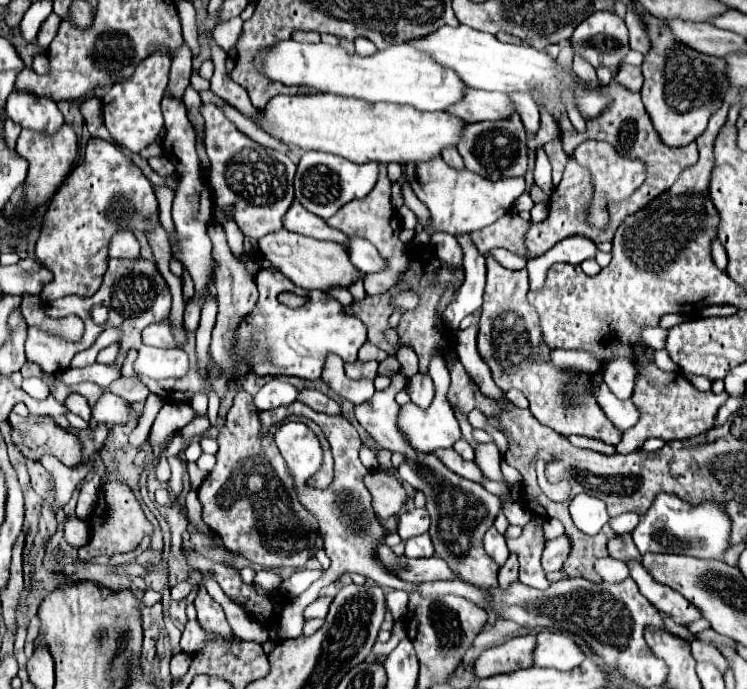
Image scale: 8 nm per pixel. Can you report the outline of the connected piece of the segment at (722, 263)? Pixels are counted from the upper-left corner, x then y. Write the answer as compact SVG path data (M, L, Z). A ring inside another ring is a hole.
M718 238L712 242L712 258L714 258L714 264L716 264L720 270L726 270L728 256L726 256L726 250L724 250L724 246L718 242Z

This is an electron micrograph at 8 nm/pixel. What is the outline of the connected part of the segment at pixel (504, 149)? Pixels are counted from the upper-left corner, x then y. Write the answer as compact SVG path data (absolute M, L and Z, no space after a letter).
M514 114L508 120L498 122L476 122L468 124L460 144L458 152L466 162L466 168L474 174L480 174L488 180L502 180L502 178L514 178L524 176L528 170L528 146L526 146L526 130L522 126L522 120L518 114Z

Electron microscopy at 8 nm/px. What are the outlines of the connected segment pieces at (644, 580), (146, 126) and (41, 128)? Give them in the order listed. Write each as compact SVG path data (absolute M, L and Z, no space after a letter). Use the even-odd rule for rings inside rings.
M626 560L628 568L630 568L630 576L634 578L634 582L638 584L640 592L664 614L668 614L676 624L688 626L694 620L702 618L702 612L698 612L698 608L694 608L694 604L690 604L684 596L680 596L678 592L674 592L672 588L666 588L664 584L658 584L640 562L636 560Z
M160 48L154 54L150 54L146 60L140 62L134 76L130 80L118 82L110 88L110 92L102 100L102 112L104 112L104 124L112 136L112 140L130 150L140 152L148 144L154 142L154 138L160 134L164 120L160 112L160 102L164 98L164 90L168 84L168 72L170 72L170 58Z
M12 92L6 102L8 118L14 120L18 126L34 132L54 134L64 124L64 116L58 110L56 102L48 98L38 98L28 92Z

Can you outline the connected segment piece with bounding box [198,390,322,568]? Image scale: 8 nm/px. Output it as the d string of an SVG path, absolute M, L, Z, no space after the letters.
M238 390L234 396L234 406L228 412L226 424L220 428L220 434L216 438L216 466L198 488L198 498L204 506L204 522L222 538L226 550L244 556L264 568L302 568L306 560L312 558L318 548L322 548L322 536L318 534L316 518L306 508L302 508L294 494L294 484L288 476L287 464L274 442L273 436L277 427L278 425L272 426L266 438L262 438L258 408L254 408L252 396L248 392Z

